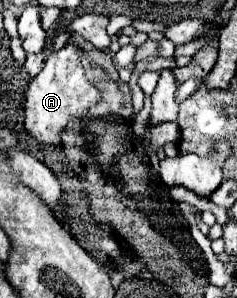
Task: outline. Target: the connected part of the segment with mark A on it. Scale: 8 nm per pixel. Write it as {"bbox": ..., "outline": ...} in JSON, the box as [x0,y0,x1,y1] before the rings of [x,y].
{"bbox":[24,46,100,144],"outline":[[[64,46],[48,58],[46,66],[40,70],[38,76],[34,76],[32,84],[28,86],[26,108],[24,108],[24,114],[26,114],[24,126],[38,142],[60,144],[60,132],[66,128],[70,116],[84,116],[88,106],[98,100],[100,100],[100,94],[86,80],[82,64],[80,64],[80,56],[76,54],[76,48]]]}

